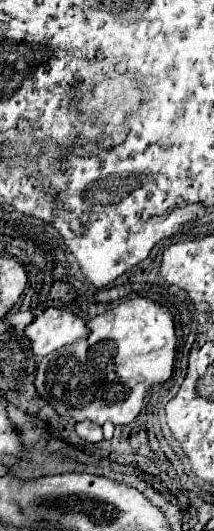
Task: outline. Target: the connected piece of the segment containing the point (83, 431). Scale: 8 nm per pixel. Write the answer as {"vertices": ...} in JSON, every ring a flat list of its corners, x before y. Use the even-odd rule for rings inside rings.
{"vertices":[[82,421,82,423,76,423,76,433,80,439,88,441,88,443,98,443,102,441,102,427,92,423,92,421]]}

